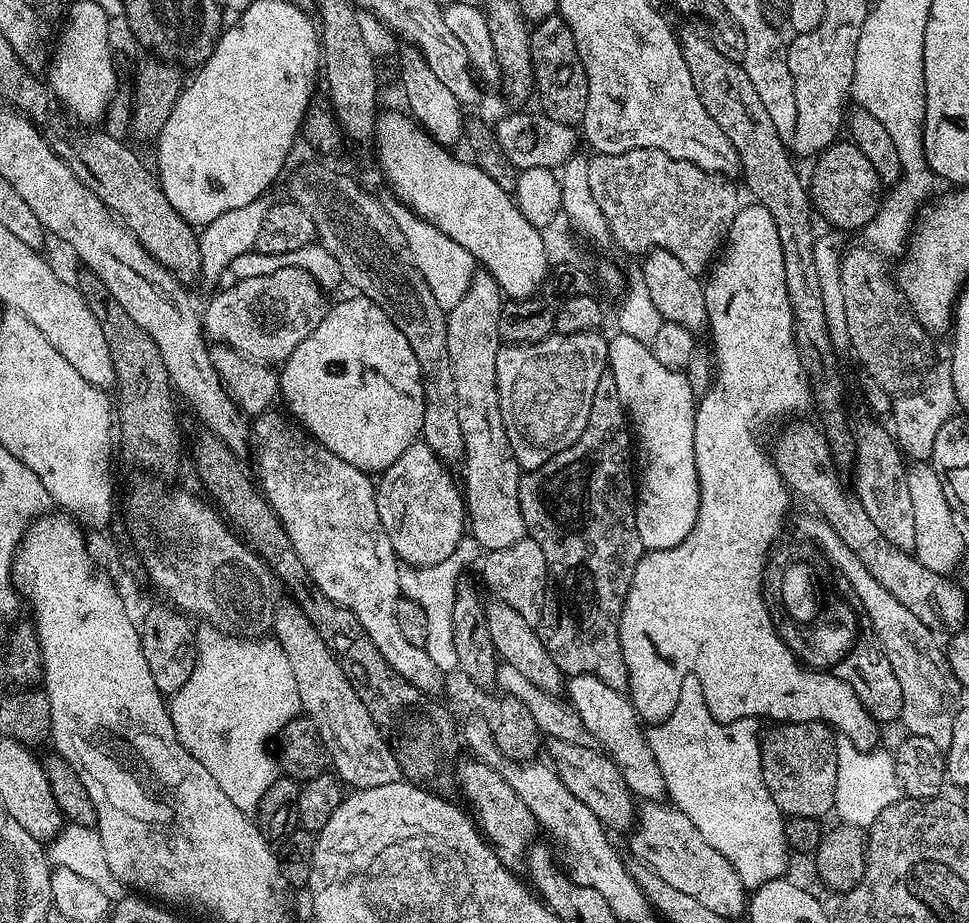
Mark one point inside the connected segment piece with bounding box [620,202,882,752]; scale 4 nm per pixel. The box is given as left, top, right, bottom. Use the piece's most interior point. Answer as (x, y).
(698, 607)

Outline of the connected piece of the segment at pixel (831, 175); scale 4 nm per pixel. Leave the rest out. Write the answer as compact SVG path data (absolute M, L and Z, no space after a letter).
M837 142L815 157L813 164L816 165L812 168L812 181L807 181L806 189L815 215L844 232L862 230L878 214L882 199L880 179L866 154L856 144Z

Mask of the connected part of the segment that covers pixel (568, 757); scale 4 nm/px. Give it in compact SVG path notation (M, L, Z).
M549 739L546 750L550 757L550 763L555 768L556 773L562 778L566 790L578 798L598 818L605 826L617 824L624 828L633 823L634 817L638 812L638 804L626 786L626 778L618 770L611 756L607 752L596 746L574 746L574 742L565 740Z

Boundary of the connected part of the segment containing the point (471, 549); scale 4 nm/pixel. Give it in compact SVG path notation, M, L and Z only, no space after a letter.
M468 534L458 544L450 559L438 562L436 565L406 568L399 576L401 595L410 601L416 601L426 611L430 629L427 635L427 644L424 647L440 672L447 673L458 668L456 649L452 634L452 609L456 598L456 584L459 576L468 568L467 564L481 563L486 555L486 549L478 542L476 536Z

